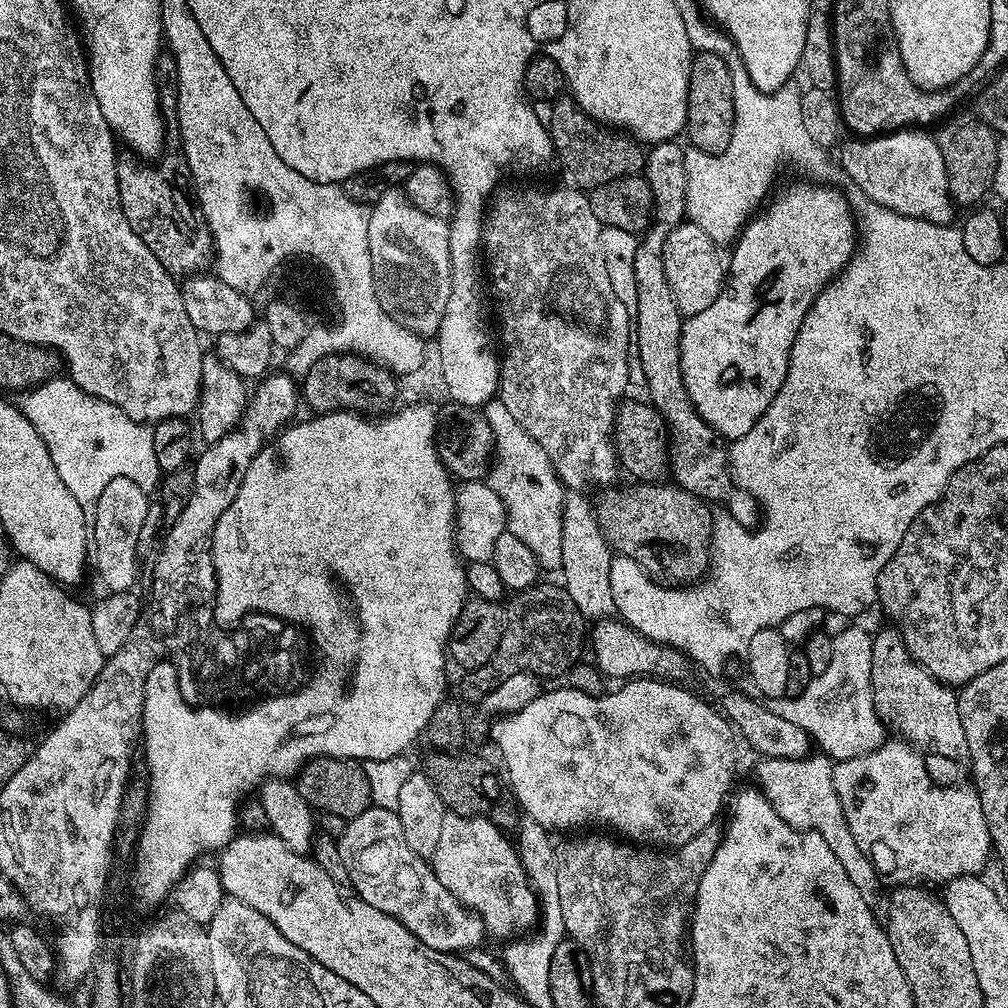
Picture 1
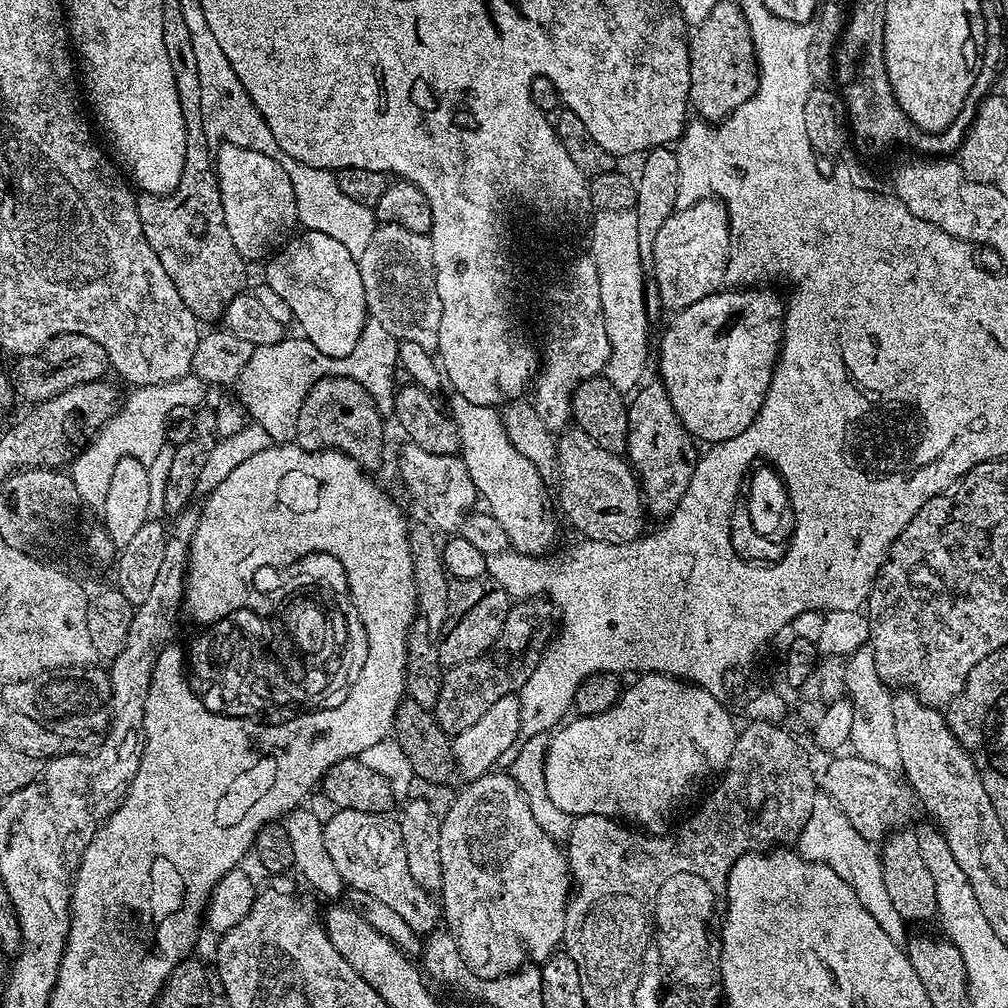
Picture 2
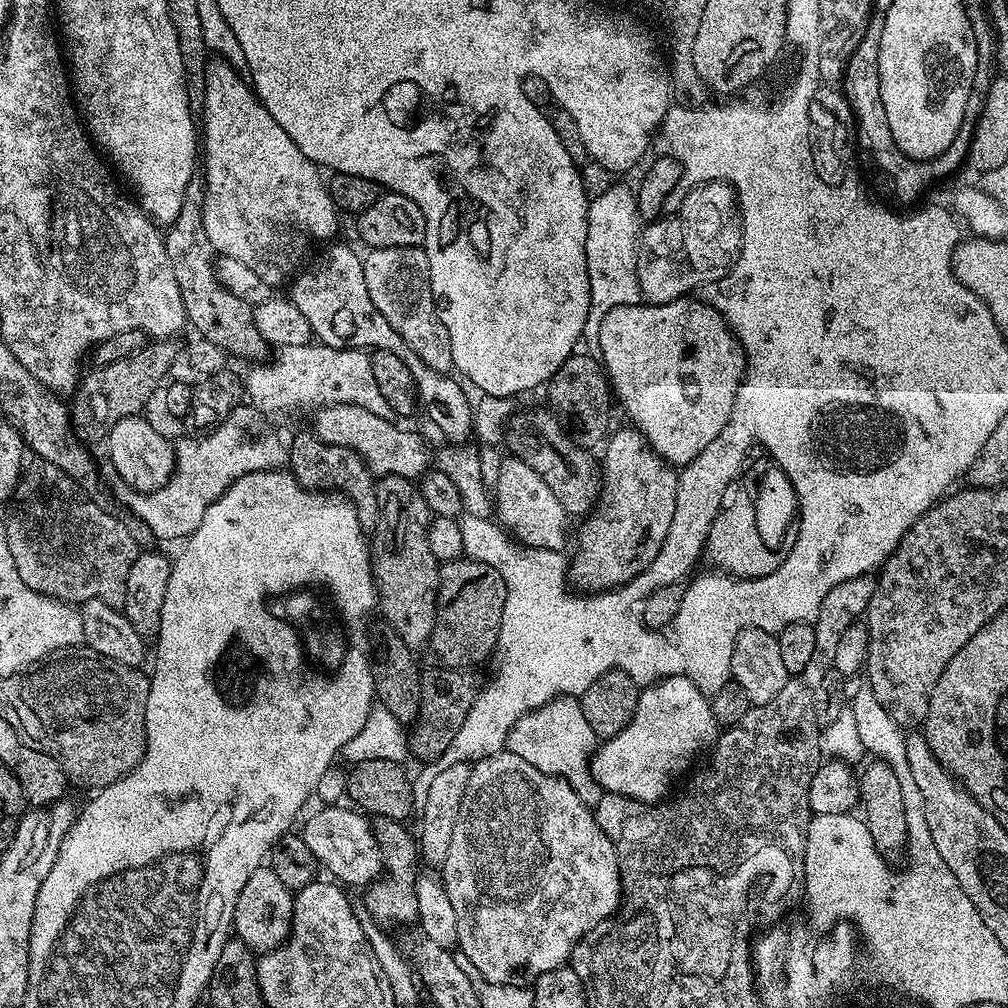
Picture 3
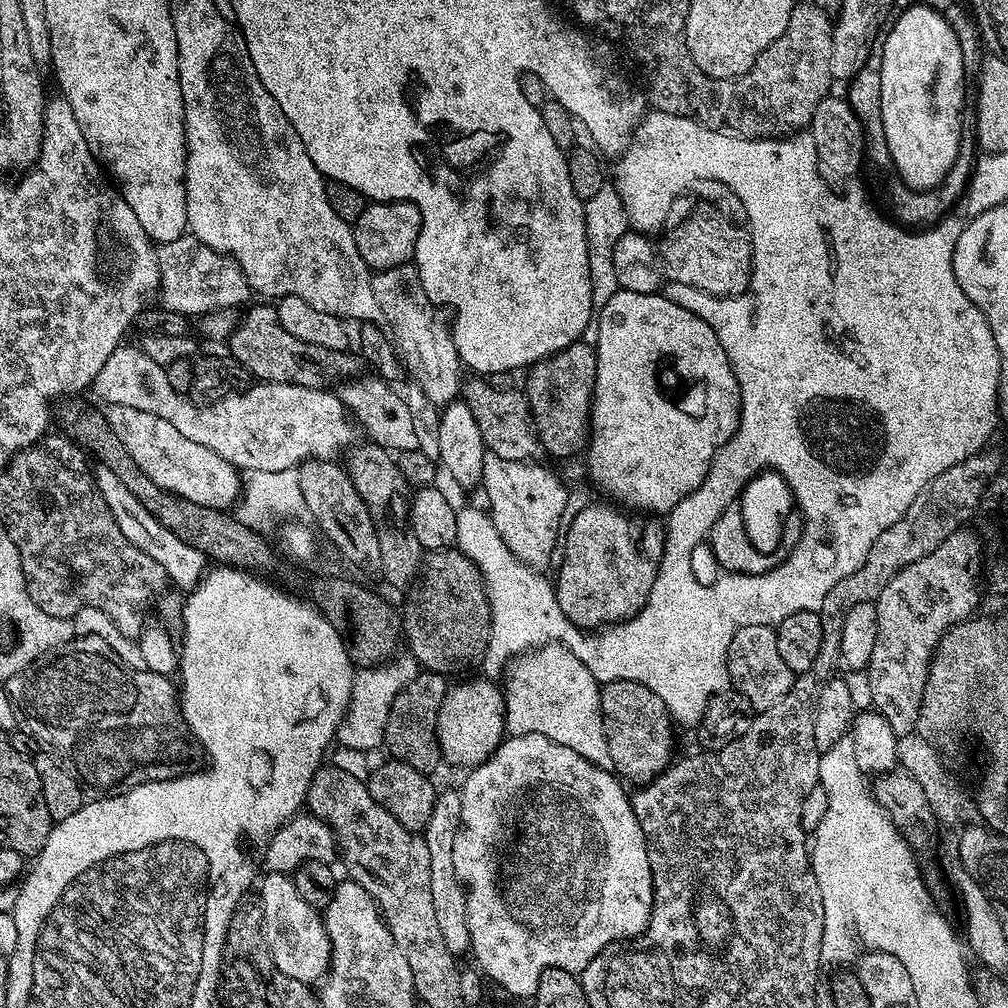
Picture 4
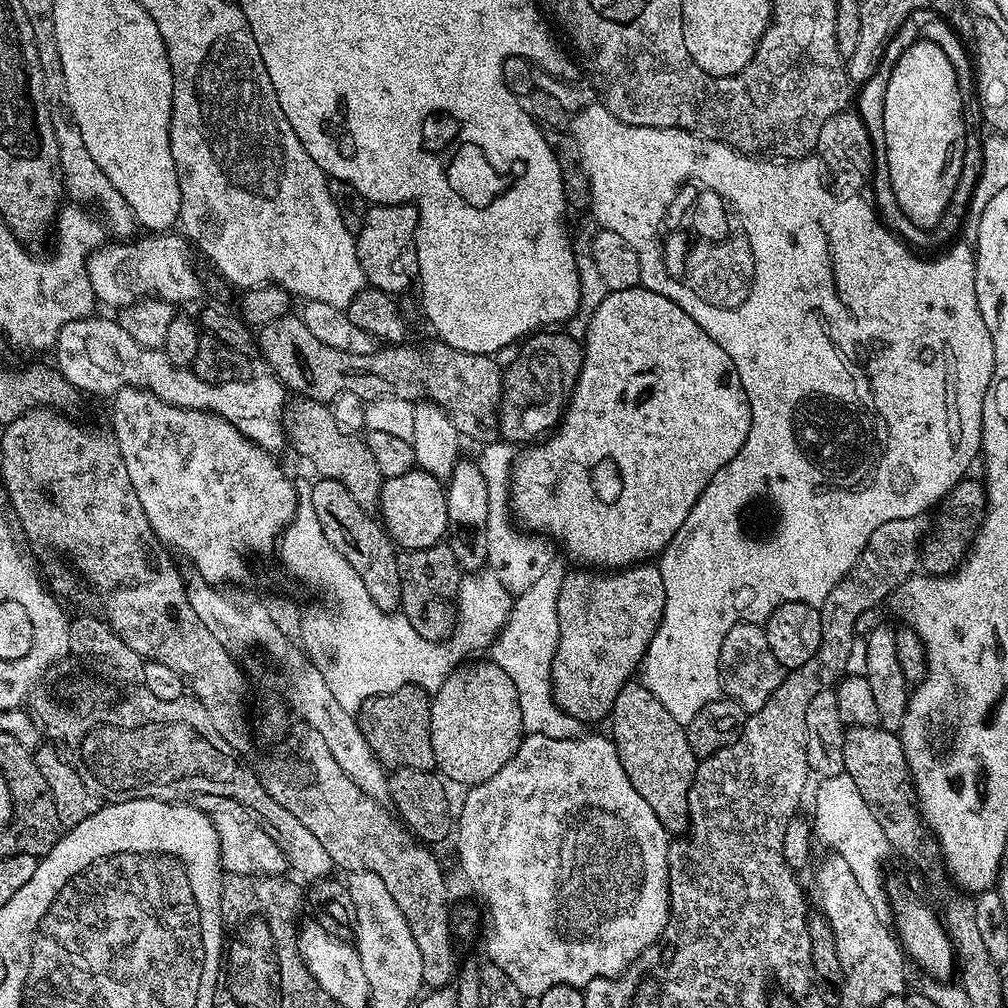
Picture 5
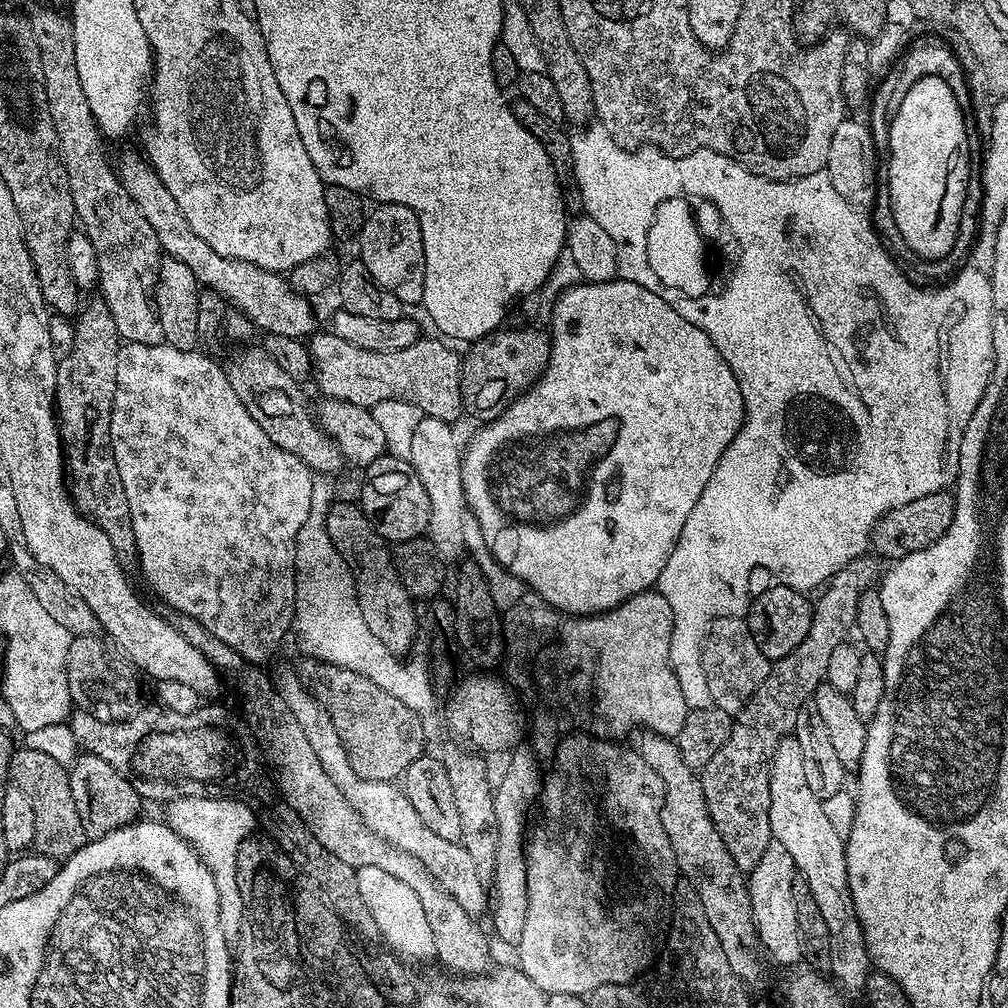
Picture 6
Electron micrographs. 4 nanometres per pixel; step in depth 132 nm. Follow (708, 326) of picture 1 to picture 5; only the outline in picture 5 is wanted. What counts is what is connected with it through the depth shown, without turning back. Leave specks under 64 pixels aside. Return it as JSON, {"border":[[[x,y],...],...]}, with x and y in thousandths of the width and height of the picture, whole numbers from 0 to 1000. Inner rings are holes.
{"border":[[[632,284],[625,288],[604,290],[589,308],[578,329],[579,358],[571,382],[563,394],[563,401],[562,397],[554,424],[543,435],[521,443],[520,453],[517,451],[509,459],[506,505],[511,517],[525,529],[539,530],[552,540],[556,539],[561,550],[571,559],[568,561],[583,565],[614,565],[654,553],[669,530],[673,530],[673,522],[681,518],[681,510],[685,510],[704,474],[708,474],[708,470],[712,470],[712,466],[716,466],[716,462],[720,462],[720,458],[736,446],[736,438],[740,438],[740,431],[744,431],[744,403],[740,387],[736,387],[736,375],[732,375],[732,367],[728,367],[724,359],[724,351],[720,351],[720,347],[716,347],[716,343],[712,343],[712,339],[708,339],[708,335],[704,335],[704,331],[700,331],[700,327],[696,327],[685,312],[681,312],[681,308],[677,308],[677,304],[665,300],[665,296],[657,296],[657,292],[649,292],[649,288]]]}

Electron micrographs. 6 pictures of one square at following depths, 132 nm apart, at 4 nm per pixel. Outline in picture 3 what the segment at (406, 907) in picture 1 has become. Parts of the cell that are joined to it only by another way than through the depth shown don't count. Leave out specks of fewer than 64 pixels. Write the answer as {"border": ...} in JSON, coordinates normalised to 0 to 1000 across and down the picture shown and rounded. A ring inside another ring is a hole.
{"border":[[[321,800],[302,817],[300,828],[304,839],[312,846],[322,866],[328,867],[338,878],[358,877],[364,879],[377,872],[381,860],[381,847],[373,834],[370,814],[352,801]]]}

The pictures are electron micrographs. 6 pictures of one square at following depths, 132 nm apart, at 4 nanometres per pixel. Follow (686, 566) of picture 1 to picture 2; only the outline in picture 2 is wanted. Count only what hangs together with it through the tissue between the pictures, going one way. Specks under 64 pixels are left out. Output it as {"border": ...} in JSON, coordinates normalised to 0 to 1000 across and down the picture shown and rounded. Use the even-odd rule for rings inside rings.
{"border":[[[564,423],[555,430],[552,444],[556,504],[561,514],[576,528],[574,531],[581,536],[602,540],[634,536],[640,527],[640,497],[636,491],[635,477],[622,455],[605,446],[597,446],[597,442],[593,442],[585,431],[570,423]]]}

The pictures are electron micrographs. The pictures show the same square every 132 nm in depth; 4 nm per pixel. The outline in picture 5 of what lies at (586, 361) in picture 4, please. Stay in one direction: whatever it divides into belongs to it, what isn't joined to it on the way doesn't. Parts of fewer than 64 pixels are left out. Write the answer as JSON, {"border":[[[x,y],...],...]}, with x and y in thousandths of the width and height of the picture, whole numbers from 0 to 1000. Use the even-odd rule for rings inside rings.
{"border":[[[544,327],[539,330],[540,338],[536,346],[515,346],[515,356],[511,361],[505,362],[499,370],[500,392],[496,395],[496,432],[509,442],[524,442],[535,438],[541,431],[547,430],[555,422],[558,412],[558,401],[548,397],[551,393],[559,394],[562,387],[571,382],[575,364],[579,358],[579,347],[574,336],[567,333],[555,333],[555,328]]]}

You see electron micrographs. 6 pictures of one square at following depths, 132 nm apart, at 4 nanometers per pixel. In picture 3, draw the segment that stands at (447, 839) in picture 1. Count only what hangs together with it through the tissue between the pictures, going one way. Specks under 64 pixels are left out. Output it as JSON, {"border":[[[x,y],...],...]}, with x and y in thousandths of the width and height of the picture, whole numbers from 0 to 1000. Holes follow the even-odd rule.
{"border":[[[503,744],[491,746],[488,750],[481,750],[480,753],[468,758],[466,780],[462,780],[462,792],[458,792],[458,804],[454,804],[454,815],[450,815],[450,831],[446,831],[446,847],[442,847],[438,872],[453,908],[455,943],[460,944],[462,950],[470,954],[470,958],[474,958],[474,966],[479,972],[491,976],[524,978],[538,966],[561,959],[567,951],[567,942],[571,936],[596,914],[608,910],[617,897],[615,853],[611,850],[607,832],[593,819],[590,805],[578,798],[577,793],[563,775],[552,769],[539,767],[538,764],[526,760],[522,752],[514,752],[514,748]]]}

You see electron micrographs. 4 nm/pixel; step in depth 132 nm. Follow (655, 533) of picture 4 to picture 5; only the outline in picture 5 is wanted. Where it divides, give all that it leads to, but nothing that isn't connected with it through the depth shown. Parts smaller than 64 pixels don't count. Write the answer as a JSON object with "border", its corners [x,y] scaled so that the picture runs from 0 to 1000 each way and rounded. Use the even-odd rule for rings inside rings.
{"border":[[[647,558],[630,560],[625,563],[616,563],[606,569],[600,569],[595,565],[567,565],[561,570],[558,577],[558,585],[554,589],[554,629],[556,636],[553,645],[556,646],[556,655],[563,651],[563,647],[599,647],[599,675],[611,675],[611,679],[622,679],[632,670],[633,664],[639,657],[639,650],[649,633],[649,629],[660,607],[660,577],[657,576],[657,569],[654,561]]]}

